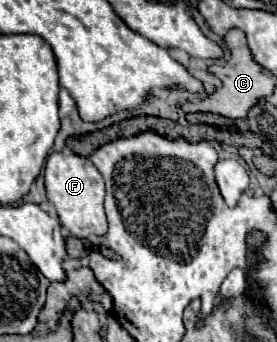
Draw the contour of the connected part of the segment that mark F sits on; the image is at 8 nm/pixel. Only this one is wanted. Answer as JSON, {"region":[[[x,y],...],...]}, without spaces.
{"region":[[[51,153],[45,165],[47,199],[55,205],[59,221],[73,237],[95,241],[107,233],[107,215],[103,211],[105,183],[95,165],[75,153]]]}

